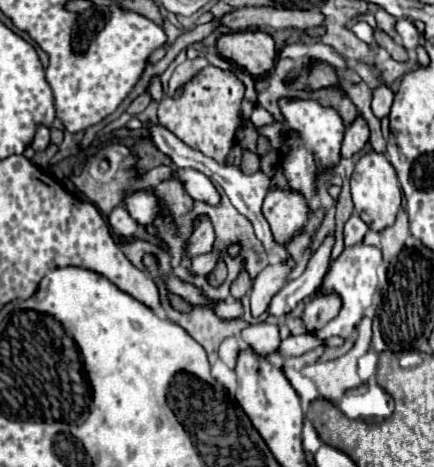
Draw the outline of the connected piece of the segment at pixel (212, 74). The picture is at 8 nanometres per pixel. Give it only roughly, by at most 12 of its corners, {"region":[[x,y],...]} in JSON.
{"region":[[209,65],[159,102],[159,124],[223,164],[245,86]]}

